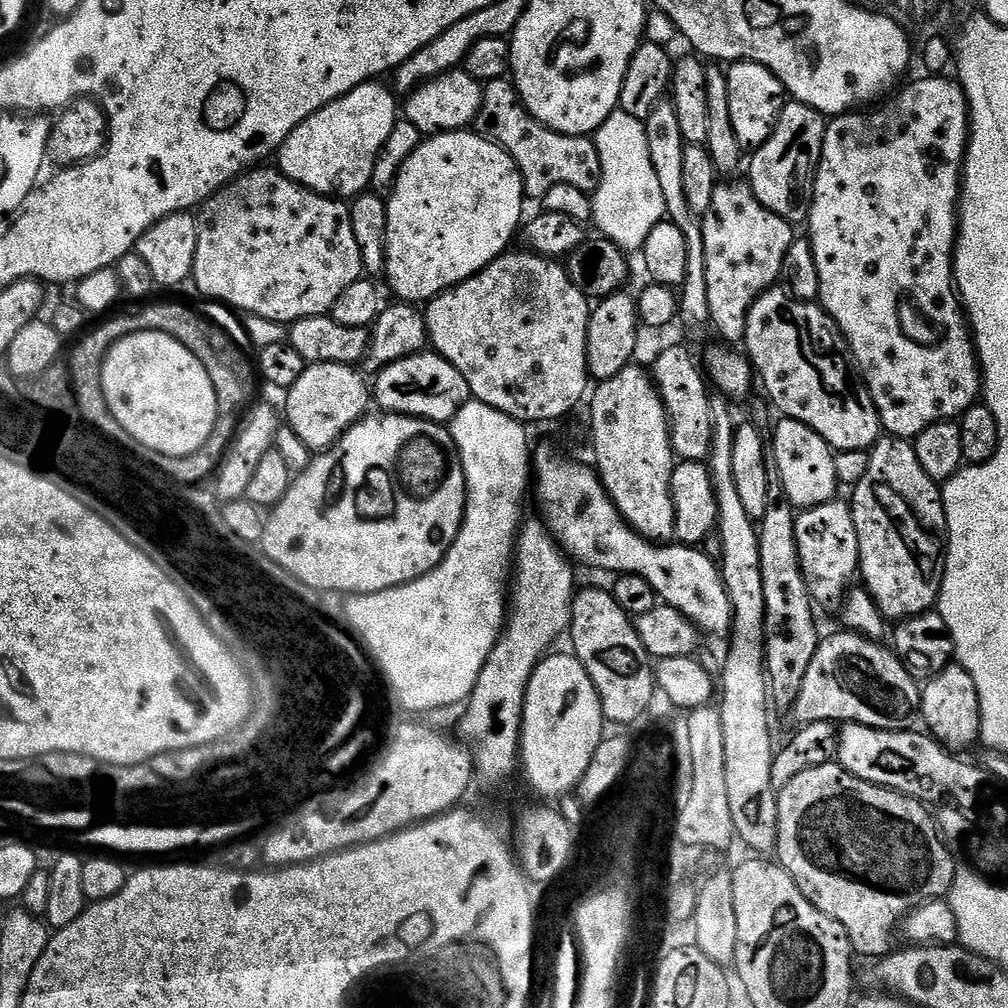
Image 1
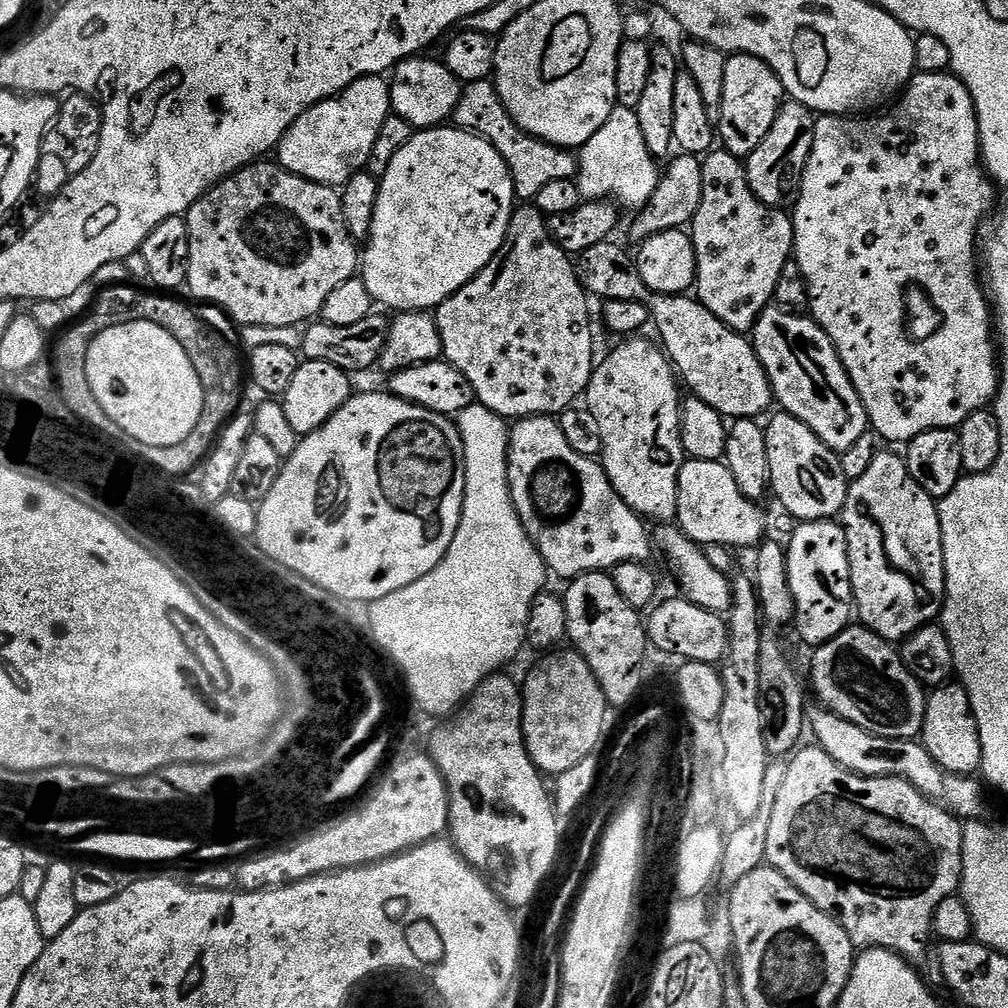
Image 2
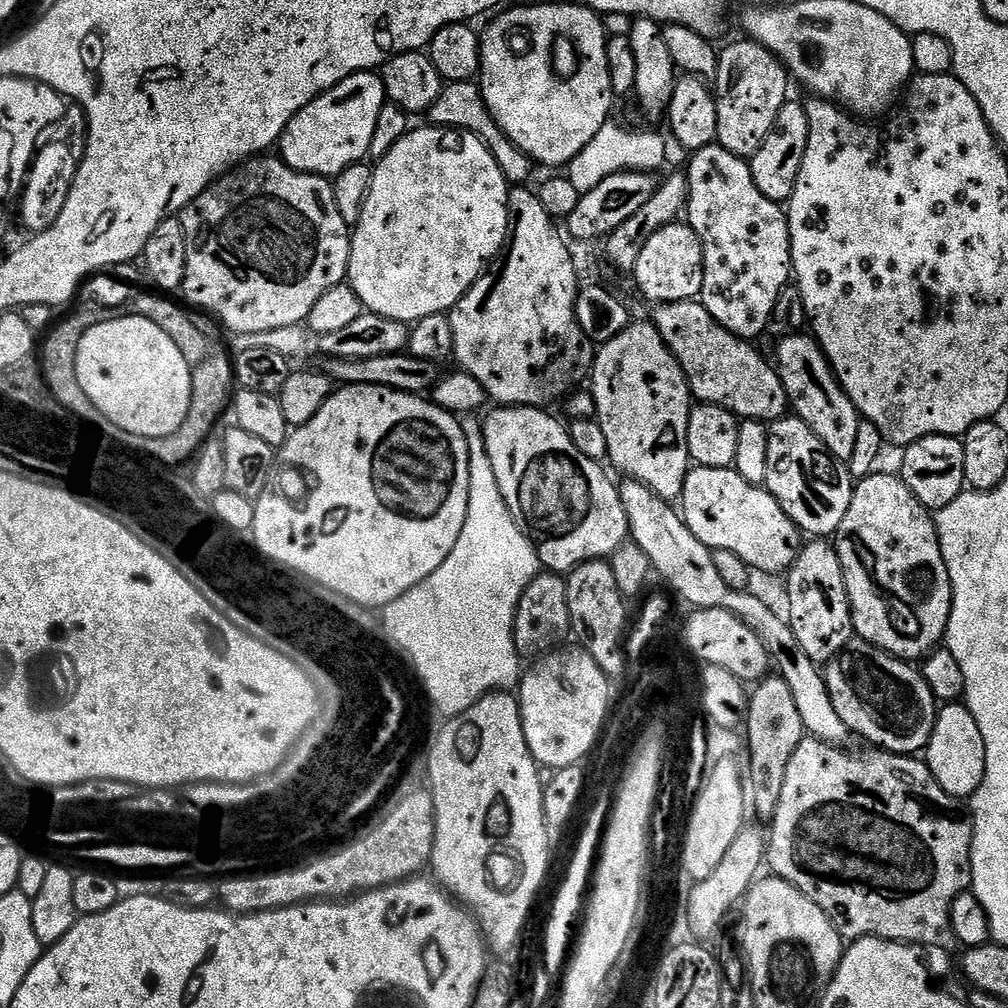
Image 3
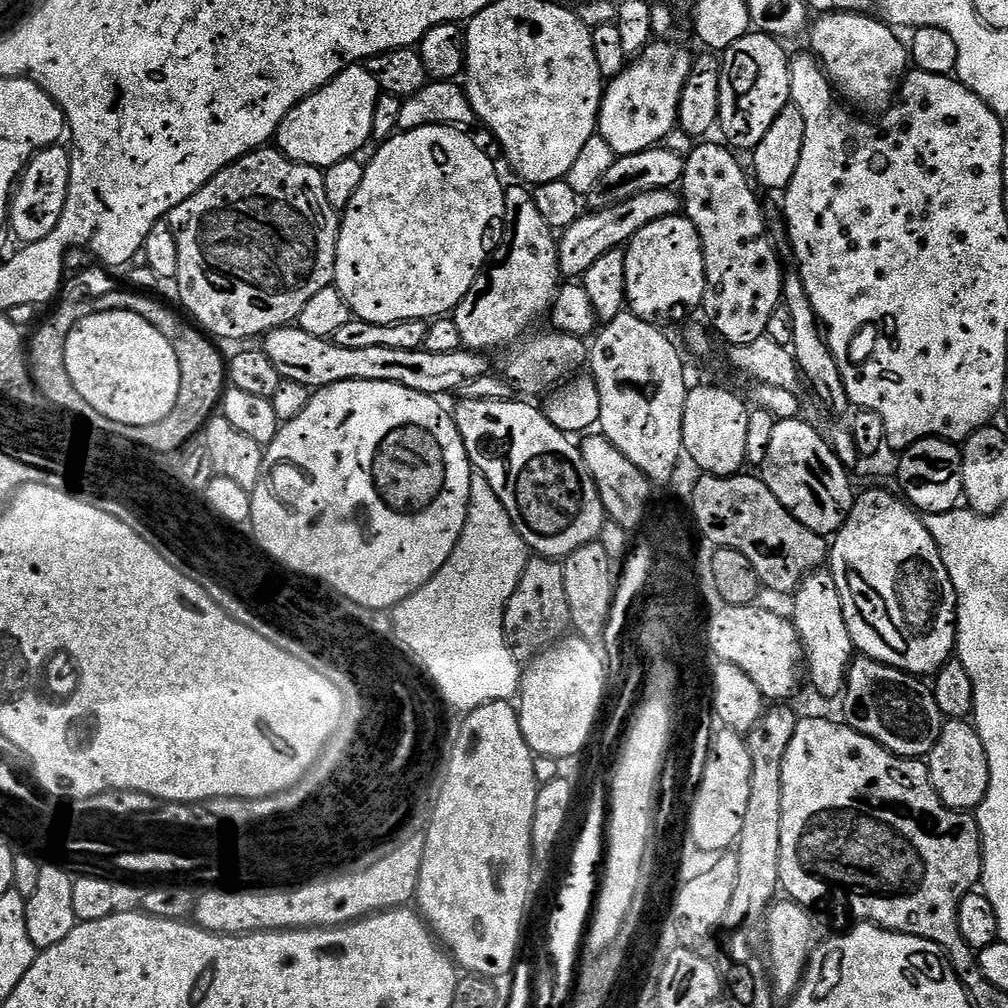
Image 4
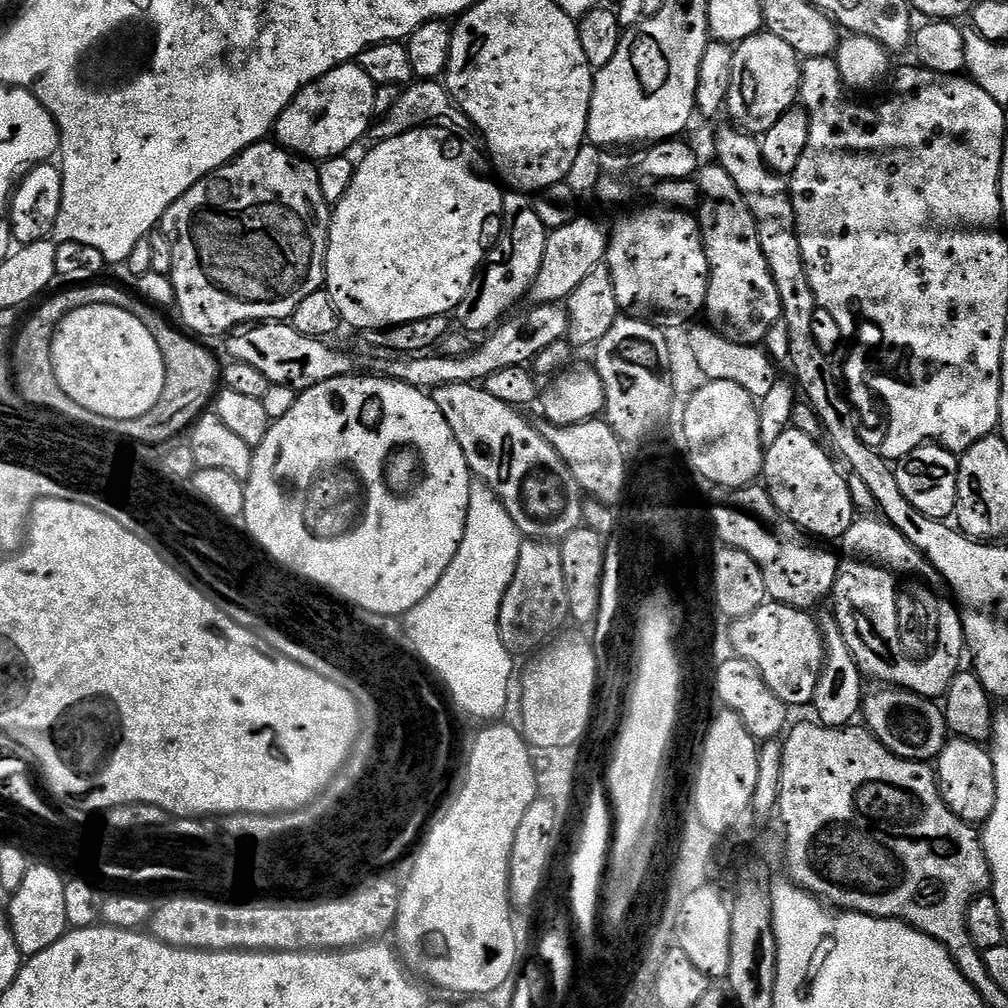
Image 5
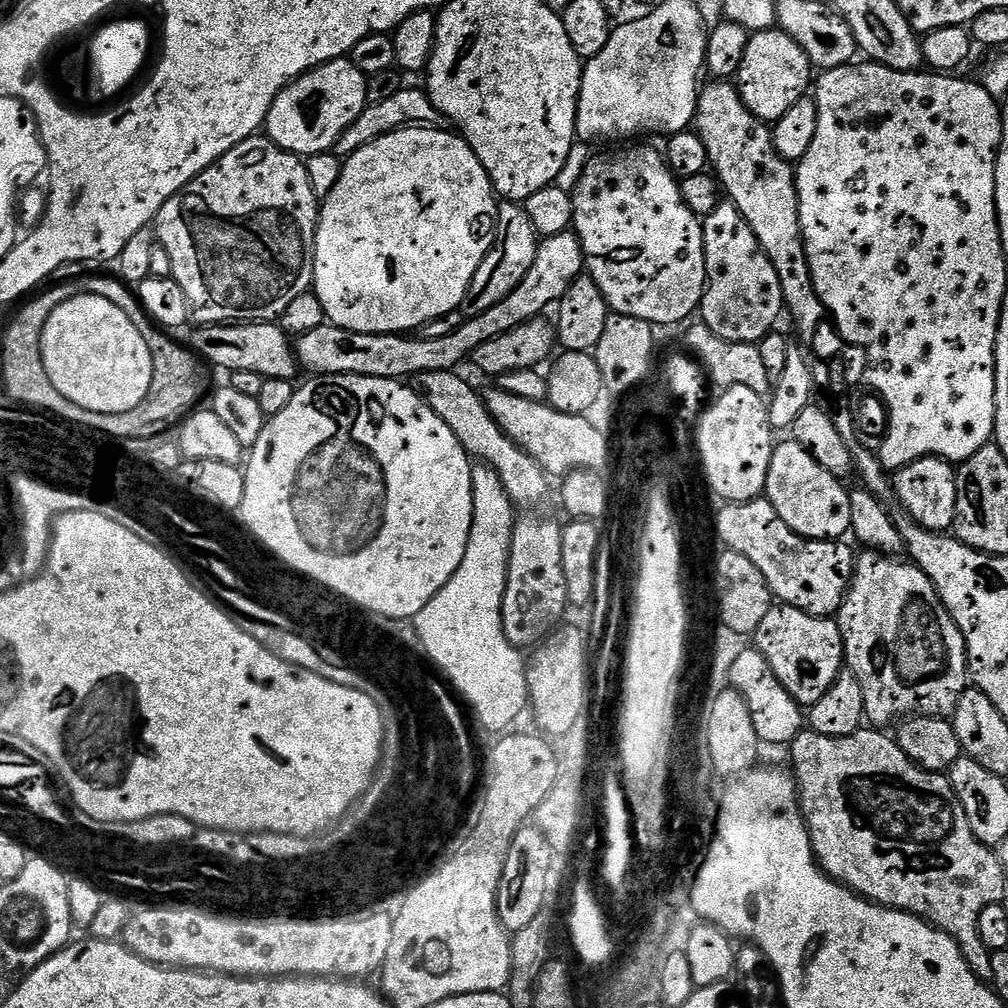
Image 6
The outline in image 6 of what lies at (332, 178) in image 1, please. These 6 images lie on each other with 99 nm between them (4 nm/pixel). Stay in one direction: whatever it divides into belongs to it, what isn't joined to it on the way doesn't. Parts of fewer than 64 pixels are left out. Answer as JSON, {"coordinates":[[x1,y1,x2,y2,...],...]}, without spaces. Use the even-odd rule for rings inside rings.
{"coordinates":[[351,59,331,60,322,66,311,68,306,74,302,74,283,88,274,106,270,106,266,135,282,150,293,152,295,156,301,158,331,152,335,149,342,130,353,124,358,114,362,114,362,110,368,104,368,77,362,74,362,70,358,70,358,66,352,64]]}

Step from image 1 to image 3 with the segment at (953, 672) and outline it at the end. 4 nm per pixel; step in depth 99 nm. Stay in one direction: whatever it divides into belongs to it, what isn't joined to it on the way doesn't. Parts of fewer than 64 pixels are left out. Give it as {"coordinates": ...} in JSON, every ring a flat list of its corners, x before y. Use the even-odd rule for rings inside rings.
{"coordinates":[[948,702,937,711,933,734,922,752,922,759,930,774,934,774,938,786,942,786,944,793,951,796,953,801,967,801,978,790,978,786,982,786,982,778,986,774,986,742,967,703]]}

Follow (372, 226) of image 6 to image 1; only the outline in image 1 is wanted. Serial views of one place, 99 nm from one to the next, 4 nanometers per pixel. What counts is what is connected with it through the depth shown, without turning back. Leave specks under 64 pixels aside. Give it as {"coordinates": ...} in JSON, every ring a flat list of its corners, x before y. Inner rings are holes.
{"coordinates":[[461,130,459,132,441,132,438,136,421,139,418,150,414,150,414,154,410,154,410,158,406,158,386,203,388,205,388,213,386,214,386,262,384,263,386,281,388,280,389,286,392,287,392,292,396,295,393,297,397,301,420,306,434,299,441,292,447,292,448,289,455,288,462,281,477,276,487,264,492,264,499,256,503,256,505,252,509,251,511,244,508,243,515,236,517,239,522,228,522,221,525,219,524,204,526,205,526,197,524,195,524,179,510,153,502,150,497,144,490,142,485,136,479,135,475,131]]}

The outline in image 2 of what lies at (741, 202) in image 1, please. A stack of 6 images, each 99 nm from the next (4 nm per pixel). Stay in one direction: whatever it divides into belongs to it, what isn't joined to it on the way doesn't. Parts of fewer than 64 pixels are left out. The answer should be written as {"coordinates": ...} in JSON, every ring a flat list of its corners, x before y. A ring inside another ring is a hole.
{"coordinates":[[713,150,703,157,702,174,706,177,706,216,708,212,708,269,702,272,702,280,708,285,704,288,702,300,710,314,719,318,727,328,748,334,755,328,760,315,773,303,778,278,786,262,793,259,792,218,787,211,766,206,752,193,741,157]]}

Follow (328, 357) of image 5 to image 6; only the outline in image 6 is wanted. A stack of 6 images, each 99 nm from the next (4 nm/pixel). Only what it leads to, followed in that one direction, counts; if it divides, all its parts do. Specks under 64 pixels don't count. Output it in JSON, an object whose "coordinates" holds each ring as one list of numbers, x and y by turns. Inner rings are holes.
{"coordinates":[[229,322,219,326,204,326,192,336,191,347,209,365,217,364,228,368,229,373,238,370,254,370,262,377,277,376,283,380,295,381,298,361,293,341,276,322]]}

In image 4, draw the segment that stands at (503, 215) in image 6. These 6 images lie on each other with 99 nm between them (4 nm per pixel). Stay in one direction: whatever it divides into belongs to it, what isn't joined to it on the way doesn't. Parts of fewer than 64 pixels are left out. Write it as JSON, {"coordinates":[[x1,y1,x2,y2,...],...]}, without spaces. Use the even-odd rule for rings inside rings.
{"coordinates":[[516,182,516,185,505,187,504,189,504,219,502,221,502,229,504,233,500,236,500,245,495,245,494,251,489,255,488,263,484,265,479,278,474,282,474,286,470,286,470,290,466,294,466,298,462,298,462,302,457,306,454,313,454,319,458,326,458,334,460,335,460,342,463,347,473,352,483,352,485,354,491,353,491,348,504,348,507,344,512,344,540,315,547,313,552,307,552,301,556,298,556,293,562,284,562,277,560,275,560,263,558,262,558,250,556,245,558,243,557,233,546,222,546,218,542,218,542,213,539,212,538,206,534,206,534,198,531,191,523,183]]}

